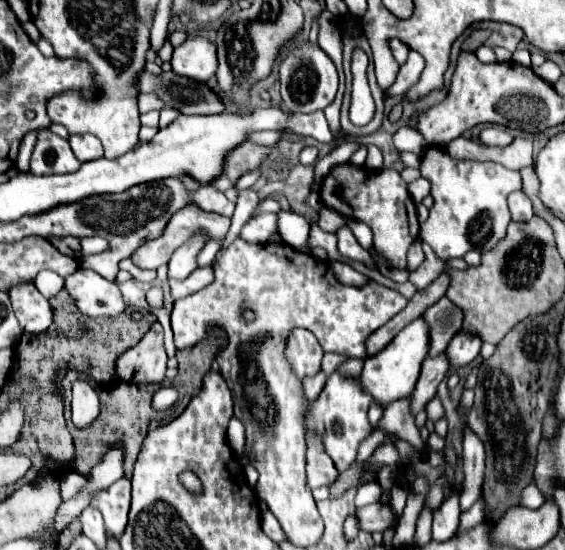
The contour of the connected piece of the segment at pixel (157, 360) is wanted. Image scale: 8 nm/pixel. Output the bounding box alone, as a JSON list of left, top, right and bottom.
[114,322,167,383]

